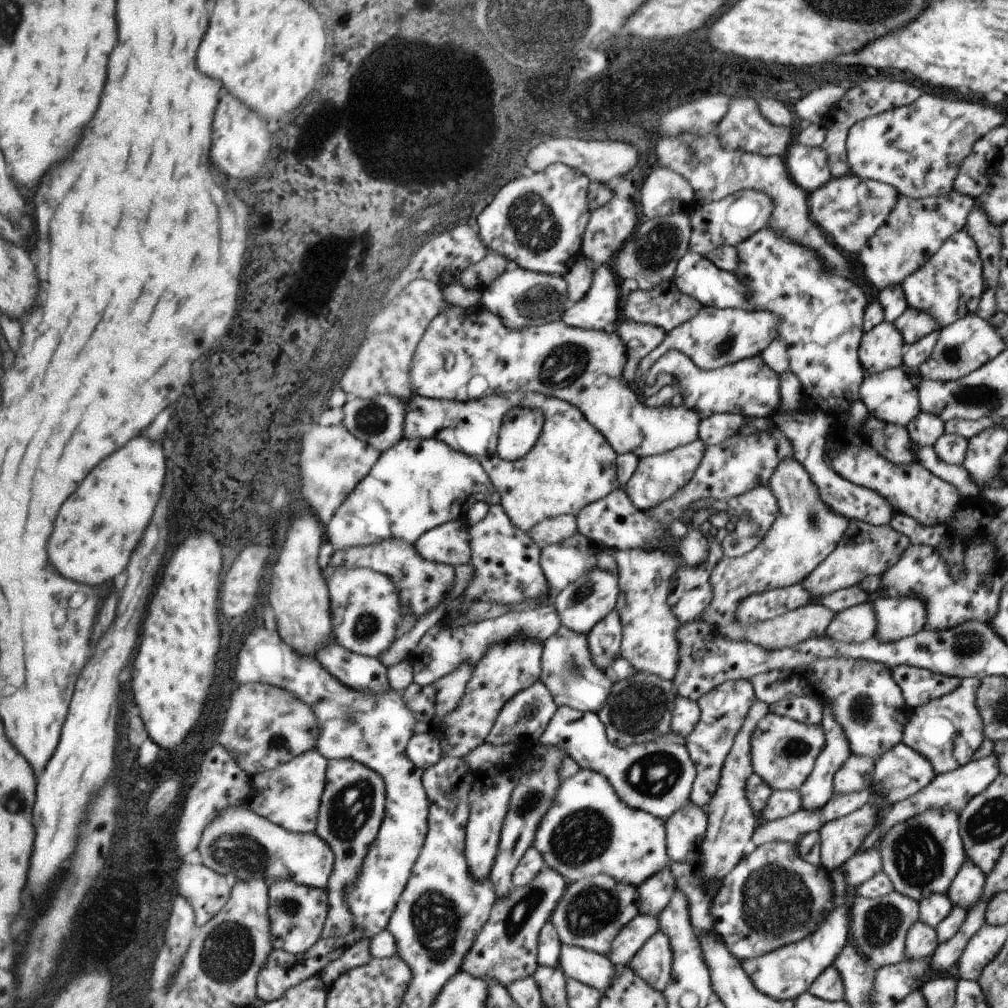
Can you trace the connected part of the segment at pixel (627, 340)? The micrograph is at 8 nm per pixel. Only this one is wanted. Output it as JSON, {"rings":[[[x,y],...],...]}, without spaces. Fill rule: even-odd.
{"rings":[[[619,322],[619,328],[617,328],[617,338],[623,342],[623,346],[625,346],[625,366],[623,366],[623,370],[621,370],[621,378],[623,378],[623,382],[627,384],[627,388],[633,392],[633,394],[637,394],[637,398],[639,398],[639,402],[643,404],[643,406],[647,406],[647,408],[657,408],[657,406],[669,406],[669,402],[671,402],[671,398],[675,396],[675,382],[673,382],[673,378],[669,376],[669,374],[657,374],[657,382],[653,384],[653,386],[639,386],[635,380],[633,380],[633,376],[635,376],[635,370],[637,370],[637,364],[641,362],[641,358],[645,358],[647,354],[653,354],[653,350],[657,350],[657,346],[659,346],[659,342],[663,340],[663,336],[665,336],[665,332],[661,330],[661,328],[657,328],[657,326],[651,326],[651,324],[635,324],[635,322]]]}

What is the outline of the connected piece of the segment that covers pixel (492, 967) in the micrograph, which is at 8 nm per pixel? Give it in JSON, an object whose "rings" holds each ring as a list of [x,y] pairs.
{"rings":[[[543,868],[533,882],[515,888],[507,898],[497,900],[487,924],[477,932],[475,944],[471,952],[465,956],[461,970],[479,980],[495,980],[503,988],[531,978],[539,968],[537,946],[541,928],[549,924],[549,918],[557,908],[559,900],[565,896],[567,886],[569,884],[561,874],[557,874],[551,868]]]}

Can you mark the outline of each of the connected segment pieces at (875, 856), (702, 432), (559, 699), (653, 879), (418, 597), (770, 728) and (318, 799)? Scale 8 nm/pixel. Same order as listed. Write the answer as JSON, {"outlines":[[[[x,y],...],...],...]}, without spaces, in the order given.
{"outlines":[[[[877,848],[863,850],[861,854],[853,854],[849,862],[841,864],[843,878],[847,880],[847,886],[861,886],[865,880],[873,878],[875,874],[883,872],[883,860]]],[[[711,414],[699,420],[699,440],[705,444],[705,448],[715,446],[729,436],[739,436],[737,430],[749,420],[751,418],[745,418],[741,414]]],[[[559,628],[557,634],[551,634],[543,642],[543,654],[541,654],[541,676],[539,682],[543,682],[549,688],[549,694],[557,708],[567,706],[579,712],[593,712],[599,714],[599,710],[609,702],[609,690],[613,686],[611,672],[601,672],[597,664],[593,662],[593,654],[589,652],[589,640],[587,634],[573,632],[569,628]]],[[[669,866],[659,868],[653,876],[645,878],[639,884],[639,894],[641,894],[641,910],[639,914],[645,916],[659,916],[659,912],[667,906],[675,892],[675,880],[669,870]]],[[[385,540],[373,546],[357,546],[357,550],[339,550],[333,556],[331,564],[337,568],[369,568],[373,572],[385,574],[389,580],[393,580],[393,586],[401,596],[401,612],[413,618],[419,618],[433,610],[443,600],[443,596],[453,588],[451,580],[455,568],[421,558],[413,544],[401,540]]],[[[765,714],[757,734],[753,734],[753,774],[763,778],[775,790],[801,790],[813,774],[815,762],[825,750],[825,732],[821,724],[803,724],[785,716]]],[[[319,750],[307,752],[289,764],[253,776],[253,784],[257,788],[253,800],[249,802],[249,808],[253,812],[291,832],[315,834],[321,822],[323,796],[329,786],[329,758],[325,758],[325,754]]]]}

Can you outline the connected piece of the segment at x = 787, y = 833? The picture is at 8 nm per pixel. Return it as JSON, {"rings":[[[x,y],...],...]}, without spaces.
{"rings":[[[797,810],[785,818],[779,820],[767,820],[757,826],[757,832],[753,834],[751,848],[757,848],[765,842],[799,842],[809,832],[819,832],[823,824],[821,810]]]}

